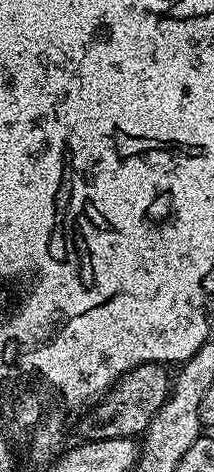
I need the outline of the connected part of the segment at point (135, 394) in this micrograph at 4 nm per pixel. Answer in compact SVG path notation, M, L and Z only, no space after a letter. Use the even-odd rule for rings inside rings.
M147 363L125 373L96 402L93 417L81 425L81 437L86 441L99 439L119 439L120 437L140 438L145 428L155 419L159 407L168 399L171 392L171 373L164 365Z

